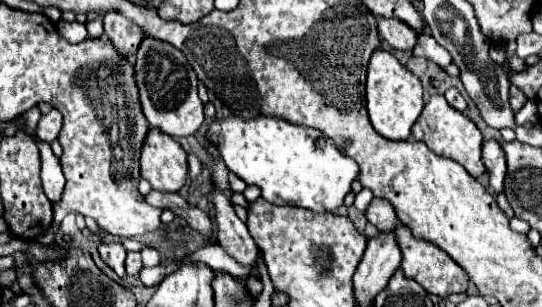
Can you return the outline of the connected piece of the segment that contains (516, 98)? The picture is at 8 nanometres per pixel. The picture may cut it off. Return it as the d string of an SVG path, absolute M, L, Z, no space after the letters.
M510 87L510 105L512 105L512 109L514 111L518 111L518 109L522 109L524 105L526 105L526 95L522 95L522 91L518 91L518 87Z

